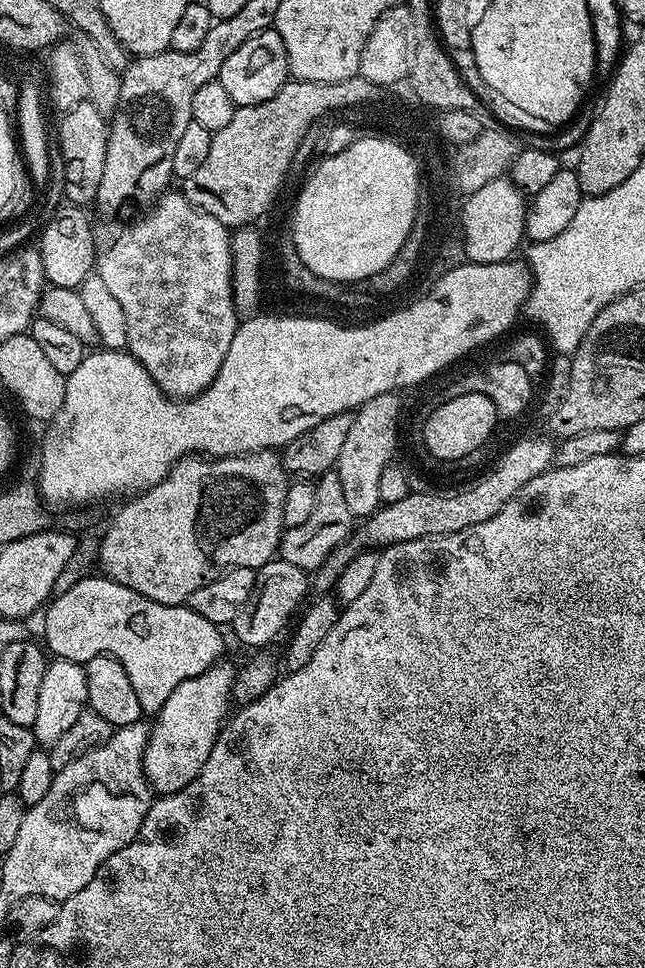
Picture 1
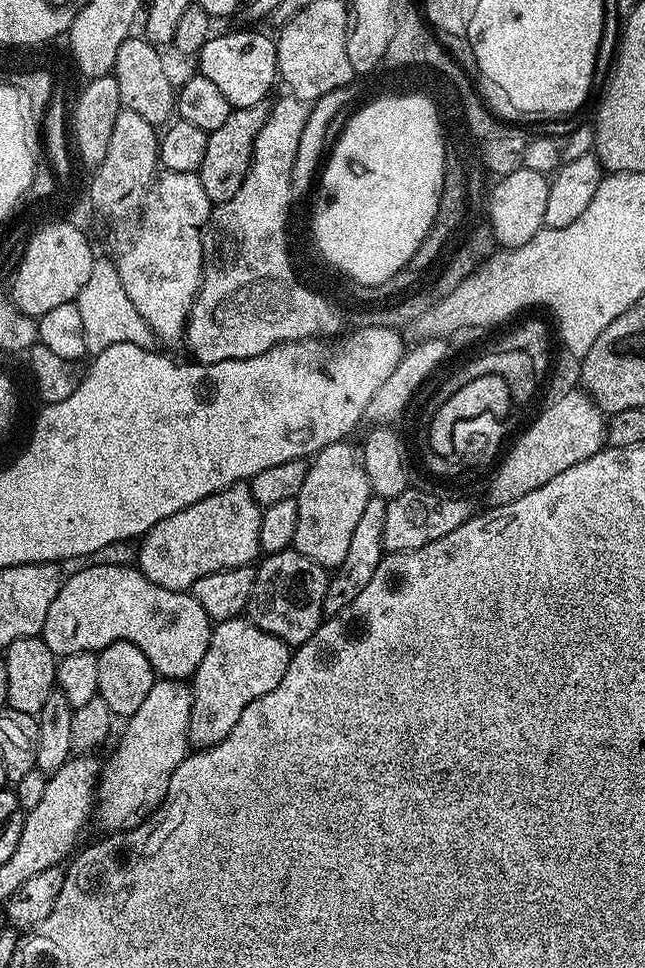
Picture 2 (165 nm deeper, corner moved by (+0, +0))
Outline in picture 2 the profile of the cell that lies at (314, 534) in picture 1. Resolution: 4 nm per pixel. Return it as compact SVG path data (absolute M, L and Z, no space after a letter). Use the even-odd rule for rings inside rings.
M348 442L328 444L311 457L302 490L295 498L298 506L298 530L294 530L295 551L326 570L335 570L349 552L350 538L366 504L374 495L364 473L361 457Z

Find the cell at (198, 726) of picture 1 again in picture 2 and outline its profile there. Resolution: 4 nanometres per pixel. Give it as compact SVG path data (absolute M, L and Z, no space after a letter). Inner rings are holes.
M247 618L234 620L222 620L215 625L210 646L206 646L206 654L198 666L196 673L190 677L192 690L192 709L190 710L190 730L188 731L189 741L197 749L213 748L242 718L242 710L250 706L262 694L270 694L282 682L286 670L292 661L293 649L282 638L274 638L274 634L266 634L266 630L258 630L252 621Z

